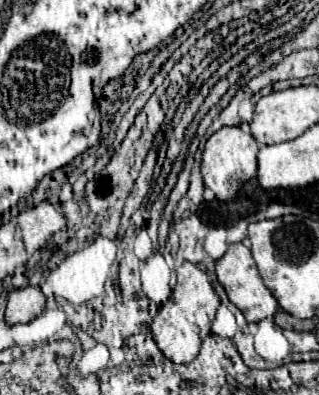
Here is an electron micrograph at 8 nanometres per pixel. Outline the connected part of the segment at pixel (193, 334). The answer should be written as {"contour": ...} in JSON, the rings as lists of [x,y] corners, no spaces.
{"contour":[[[186,261],[178,269],[178,283],[172,291],[172,297],[158,309],[158,315],[150,325],[154,341],[160,347],[160,351],[172,363],[190,363],[198,355],[202,339],[210,333],[218,305],[220,305],[220,299],[214,287],[210,285],[206,273],[194,263]]]}

